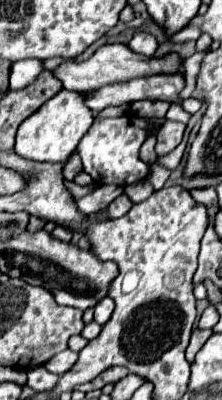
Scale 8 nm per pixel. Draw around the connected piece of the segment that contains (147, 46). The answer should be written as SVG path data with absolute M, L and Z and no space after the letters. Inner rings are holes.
M140 32L140 34L136 34L136 36L130 40L128 46L130 46L134 52L138 52L138 54L154 56L156 46L158 46L158 40L156 40L156 36L150 34L150 32Z

